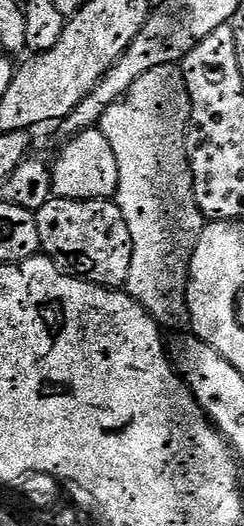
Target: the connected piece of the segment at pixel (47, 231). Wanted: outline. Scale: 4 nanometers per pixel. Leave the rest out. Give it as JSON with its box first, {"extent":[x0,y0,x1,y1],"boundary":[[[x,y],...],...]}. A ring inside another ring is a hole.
{"extent":[35,197,133,289],"boundary":[[[52,197],[35,212],[37,229],[41,233],[42,250],[70,274],[78,275],[101,287],[119,289],[129,277],[133,265],[133,237],[118,202],[111,199],[60,199]]]}

